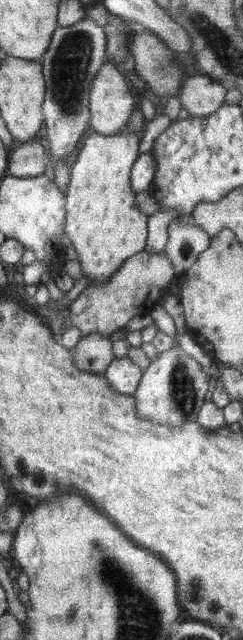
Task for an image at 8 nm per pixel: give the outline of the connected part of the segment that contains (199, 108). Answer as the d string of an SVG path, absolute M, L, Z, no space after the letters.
M200 73L184 80L177 99L189 117L205 117L224 103L226 90L218 81Z

